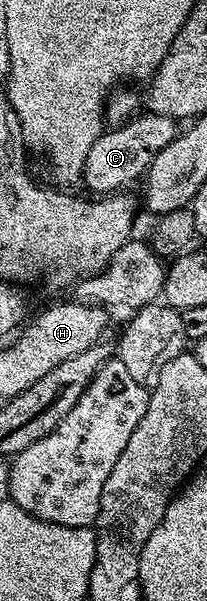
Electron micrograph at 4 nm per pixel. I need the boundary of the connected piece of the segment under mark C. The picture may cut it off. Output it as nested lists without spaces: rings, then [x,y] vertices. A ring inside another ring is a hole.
[[[146,112],[135,115],[125,124],[104,130],[92,142],[92,150],[88,150],[88,158],[84,158],[84,170],[81,183],[87,184],[94,194],[118,194],[129,186],[133,180],[141,181],[145,177],[150,163],[179,135],[179,125],[164,114]]]

